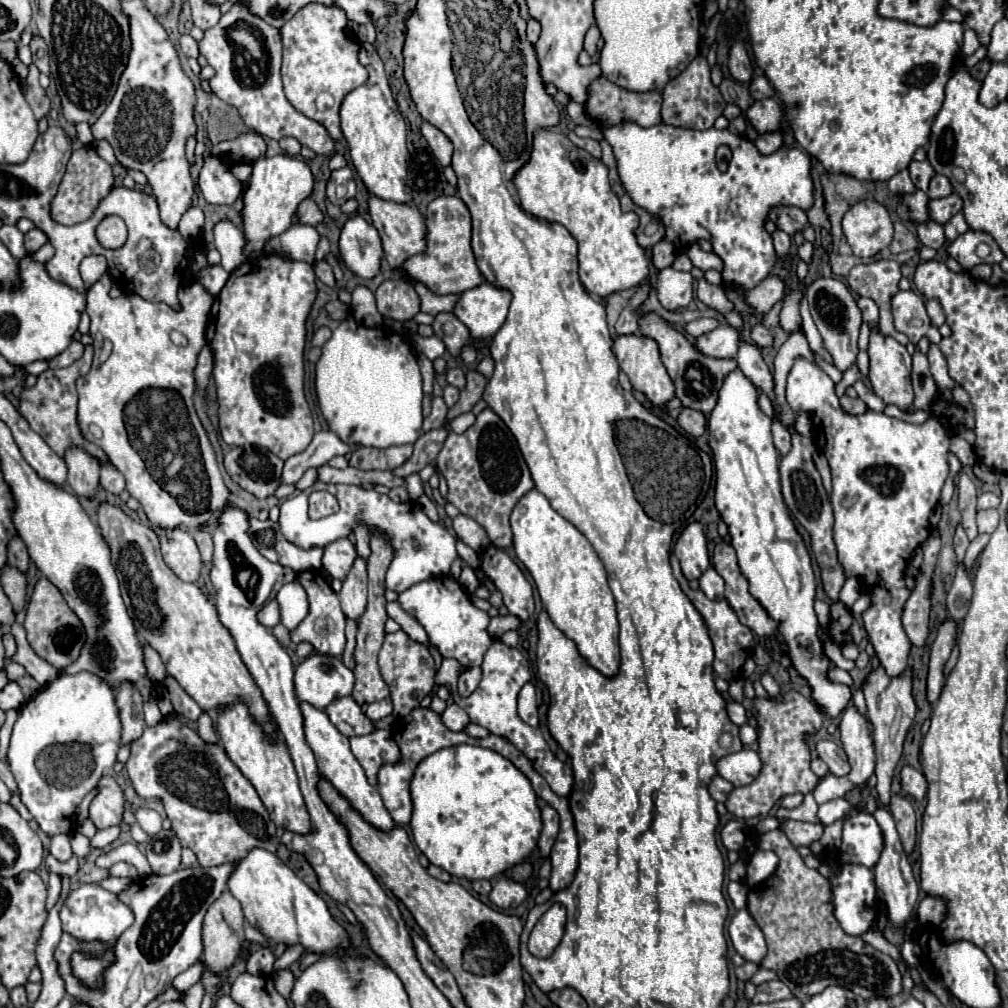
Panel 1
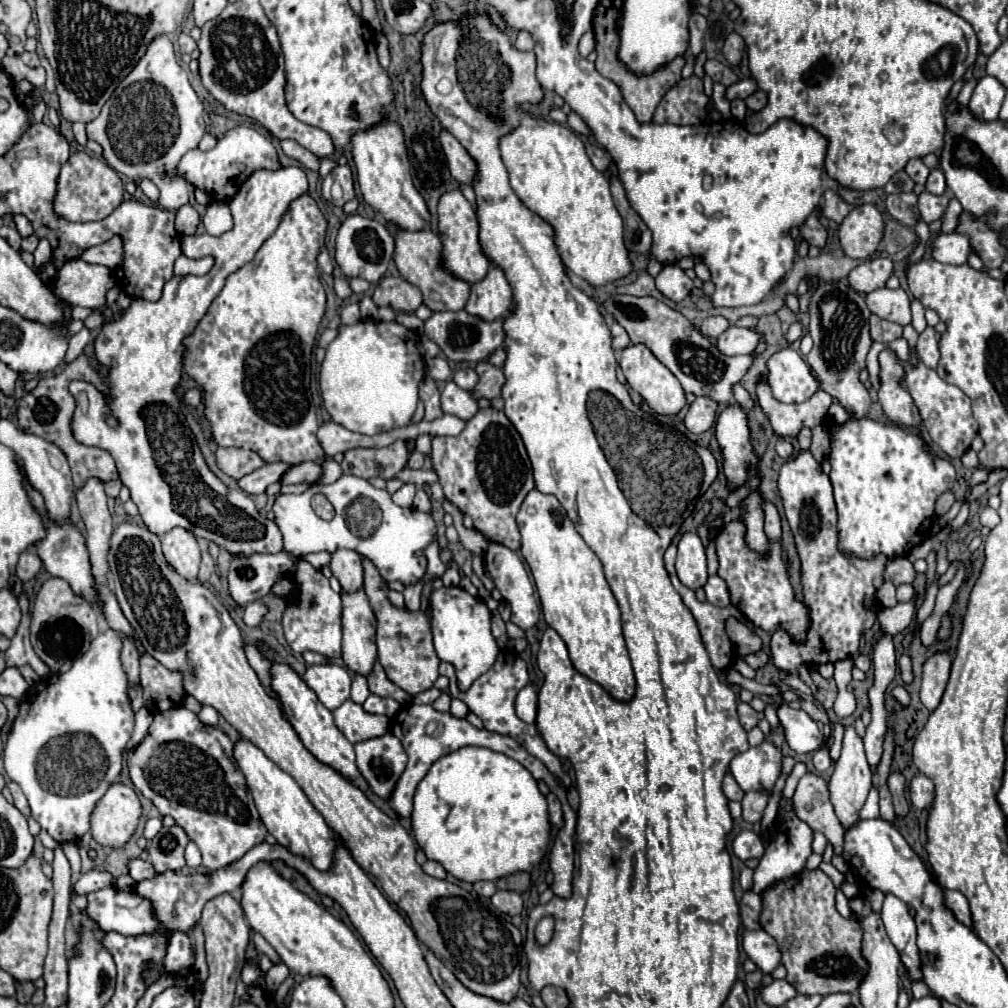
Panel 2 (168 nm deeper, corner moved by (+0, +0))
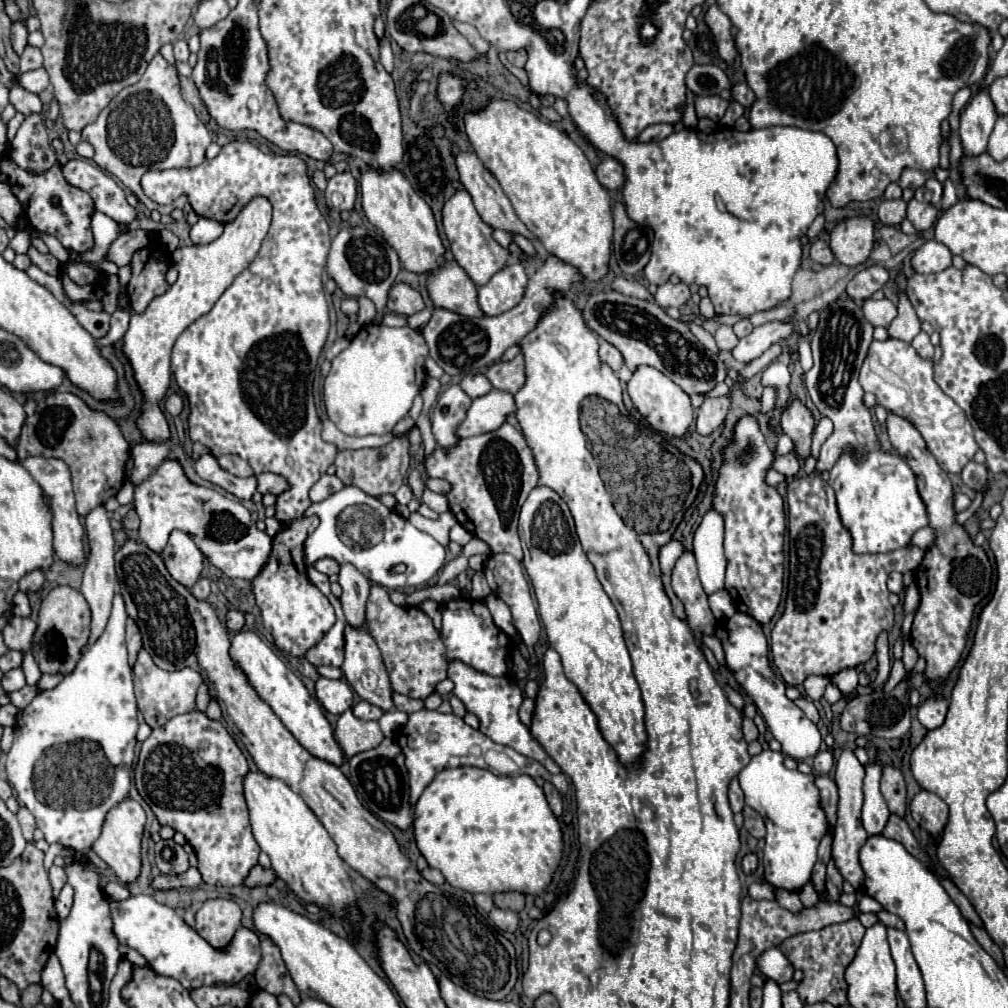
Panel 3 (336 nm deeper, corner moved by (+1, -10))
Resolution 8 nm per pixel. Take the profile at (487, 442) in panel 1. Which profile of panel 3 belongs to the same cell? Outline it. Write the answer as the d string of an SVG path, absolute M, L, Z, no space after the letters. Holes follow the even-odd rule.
M505 422L493 432L463 438L451 448L437 446L433 454L425 458L425 470L427 476L443 478L451 484L447 502L465 530L483 540L491 552L507 552L515 558L523 558L517 520L523 502L537 486L537 466L519 430Z

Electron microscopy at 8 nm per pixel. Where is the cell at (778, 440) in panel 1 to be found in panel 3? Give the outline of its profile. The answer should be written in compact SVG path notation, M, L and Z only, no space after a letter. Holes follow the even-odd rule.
M789 452L789 454L785 454L785 456L777 454L777 456L775 456L775 462L773 462L773 468L775 468L777 472L781 472L785 478L797 476L797 472L799 472L797 454L795 454L795 452Z

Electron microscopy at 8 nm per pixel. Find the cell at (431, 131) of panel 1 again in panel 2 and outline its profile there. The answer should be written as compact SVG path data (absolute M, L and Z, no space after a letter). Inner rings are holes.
M444 132L440 136L440 144L444 148L444 154L446 154L448 168L450 168L452 176L462 184L472 186L472 182L476 178L476 172L478 172L478 166L476 166L474 158L466 152L466 148L462 148L462 144L450 132Z

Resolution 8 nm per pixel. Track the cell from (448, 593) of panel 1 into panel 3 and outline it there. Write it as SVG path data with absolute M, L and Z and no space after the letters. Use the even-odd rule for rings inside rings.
M457 598L457 600L447 602L443 606L441 638L445 644L445 656L449 662L463 660L463 664L471 664L471 668L475 668L477 672L487 672L495 677L508 673L509 640L495 626L485 602L481 602L481 600L473 602L467 598Z

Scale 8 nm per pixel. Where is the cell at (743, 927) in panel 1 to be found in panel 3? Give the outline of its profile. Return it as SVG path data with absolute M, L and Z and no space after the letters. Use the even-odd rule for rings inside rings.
M769 948L757 958L757 968L763 972L765 978L775 980L777 984L789 982L793 978L793 966L783 956L779 948Z

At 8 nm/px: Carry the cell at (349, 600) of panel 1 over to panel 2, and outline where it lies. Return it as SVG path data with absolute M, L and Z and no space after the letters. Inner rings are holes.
M358 590L354 594L346 594L342 592L342 658L344 664L354 672L354 674L362 674L362 676L370 676L374 662L378 658L376 652L376 618L374 612L370 608L368 596L364 590Z

